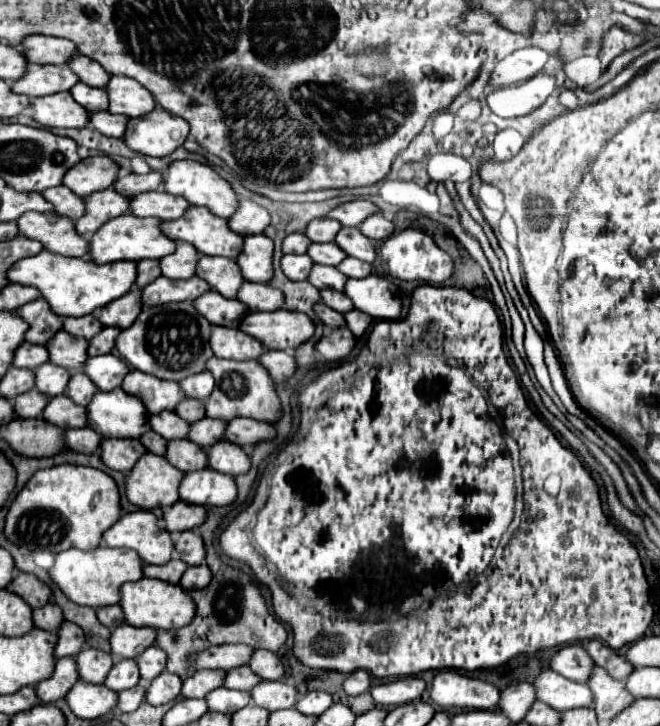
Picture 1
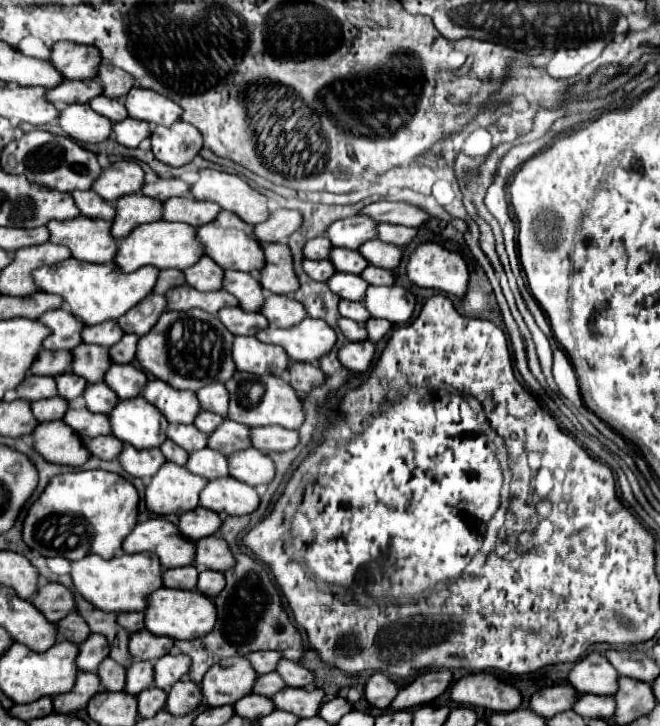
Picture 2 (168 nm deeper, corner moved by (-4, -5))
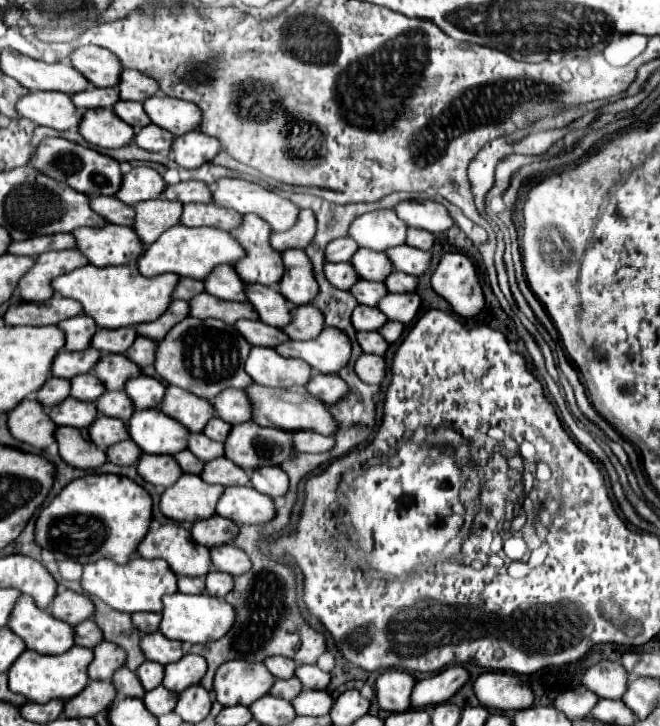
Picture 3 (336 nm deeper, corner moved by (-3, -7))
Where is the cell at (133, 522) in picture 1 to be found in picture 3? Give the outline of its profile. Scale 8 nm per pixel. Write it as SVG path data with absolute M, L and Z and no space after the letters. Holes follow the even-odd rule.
M176 523L150 529L138 547L144 559L164 559L176 575L206 577L210 571L210 549L192 541L192 533Z

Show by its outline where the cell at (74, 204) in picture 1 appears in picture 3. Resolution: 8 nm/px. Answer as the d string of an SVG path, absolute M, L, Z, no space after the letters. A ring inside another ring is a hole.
M94 197L94 199L90 199L90 205L108 223L114 223L114 225L132 225L132 209L134 207L124 205L116 197Z

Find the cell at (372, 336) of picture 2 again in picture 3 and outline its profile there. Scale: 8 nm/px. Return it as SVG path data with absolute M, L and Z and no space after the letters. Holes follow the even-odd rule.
M388 321L382 329L380 329L380 335L388 341L388 343L394 343L396 339L400 339L404 331L404 325L402 323L396 323L396 321Z

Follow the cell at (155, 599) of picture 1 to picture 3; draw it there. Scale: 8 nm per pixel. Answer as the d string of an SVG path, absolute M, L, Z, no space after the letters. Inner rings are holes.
M174 593L164 597L160 631L168 639L176 639L182 643L208 643L208 641L216 641L224 637L224 633L232 629L232 621L236 621L236 611L232 609L232 605L228 605L222 599L216 599L210 595Z

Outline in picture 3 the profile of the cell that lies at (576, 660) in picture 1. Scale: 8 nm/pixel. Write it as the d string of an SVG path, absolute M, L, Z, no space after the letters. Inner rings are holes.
M600 661L584 673L582 685L598 697L622 699L624 689L628 689L628 673L624 673L624 667L616 661Z

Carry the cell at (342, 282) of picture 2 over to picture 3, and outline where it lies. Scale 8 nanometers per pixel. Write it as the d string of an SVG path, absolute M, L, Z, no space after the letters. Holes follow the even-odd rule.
M360 279L350 291L358 299L358 303L370 305L370 307L376 307L380 297L388 295L388 289L384 283L374 283L374 281L364 281L364 279Z

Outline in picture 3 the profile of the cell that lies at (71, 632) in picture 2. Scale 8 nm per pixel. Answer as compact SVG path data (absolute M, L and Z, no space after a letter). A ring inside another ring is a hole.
M92 619L82 621L74 629L76 629L76 645L80 645L80 647L94 649L96 645L100 645L100 641L104 641L104 635L100 633L100 627Z

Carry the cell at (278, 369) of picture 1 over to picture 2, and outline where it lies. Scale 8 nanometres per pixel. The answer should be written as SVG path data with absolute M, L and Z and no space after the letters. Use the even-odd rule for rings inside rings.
M289 363L289 385L295 387L299 395L309 393L315 385L323 383L323 371L313 363Z

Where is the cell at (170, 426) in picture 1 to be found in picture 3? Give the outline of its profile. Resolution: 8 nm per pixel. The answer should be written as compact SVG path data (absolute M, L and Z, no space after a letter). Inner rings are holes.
M192 433L188 439L188 449L202 461L212 461L224 455L224 445L208 439L204 433Z

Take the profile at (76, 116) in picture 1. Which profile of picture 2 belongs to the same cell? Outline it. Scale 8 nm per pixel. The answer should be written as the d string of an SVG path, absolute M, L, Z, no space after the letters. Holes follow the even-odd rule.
M73 103L59 111L59 127L75 141L99 143L111 135L111 121L97 115L87 103Z

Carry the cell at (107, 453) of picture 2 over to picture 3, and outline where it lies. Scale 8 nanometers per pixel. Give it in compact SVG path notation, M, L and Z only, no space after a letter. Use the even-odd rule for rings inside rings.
M128 439L108 447L106 455L108 455L108 461L116 465L136 465L136 461L140 459L140 449L136 449L136 445L132 445L132 441Z

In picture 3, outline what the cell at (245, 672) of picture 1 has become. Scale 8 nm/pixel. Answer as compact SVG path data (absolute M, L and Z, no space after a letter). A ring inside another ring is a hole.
M292 677L292 679L276 679L276 685L272 687L270 695L292 701L292 697L298 697L300 691L302 691L300 679L296 679L296 677Z

